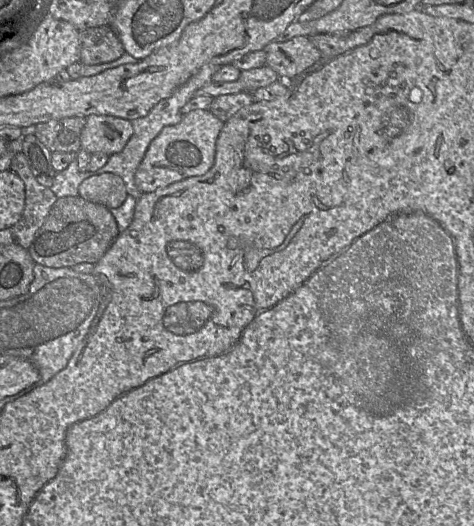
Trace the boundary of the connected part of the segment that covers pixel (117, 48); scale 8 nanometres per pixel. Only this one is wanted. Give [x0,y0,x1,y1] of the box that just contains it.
[79,25,125,65]

